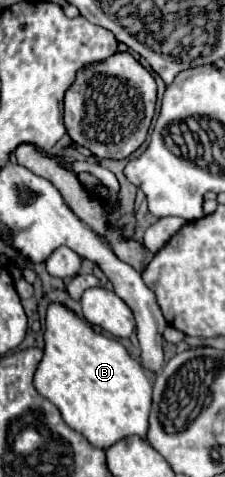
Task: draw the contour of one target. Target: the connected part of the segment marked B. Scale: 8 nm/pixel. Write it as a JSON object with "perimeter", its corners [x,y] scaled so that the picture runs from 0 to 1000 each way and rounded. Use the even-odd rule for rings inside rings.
{"perimeter":[[[262,635],[218,639],[200,686],[200,744],[156,782],[173,828],[218,836],[271,862],[280,883],[431,941],[484,941],[582,912],[653,920],[680,811],[636,769],[582,753],[556,727],[422,698]]]}

